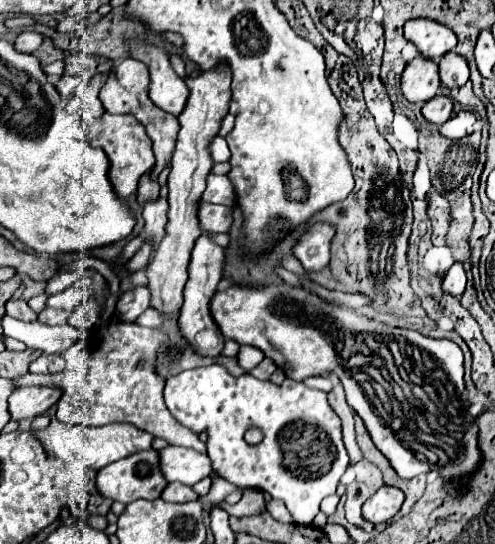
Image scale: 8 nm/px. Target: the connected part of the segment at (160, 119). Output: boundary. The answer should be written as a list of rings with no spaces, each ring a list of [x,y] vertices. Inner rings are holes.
[[[125,58],[121,62],[117,62],[117,66],[111,70],[111,76],[107,80],[107,84],[101,88],[99,94],[103,106],[107,112],[111,114],[125,114],[131,112],[147,130],[149,138],[153,140],[153,152],[157,158],[155,168],[151,170],[151,178],[157,180],[159,172],[171,162],[173,158],[173,150],[175,150],[175,136],[179,132],[179,120],[173,114],[161,112],[151,100],[149,100],[149,70],[145,68],[143,62],[133,60],[133,58]]]

